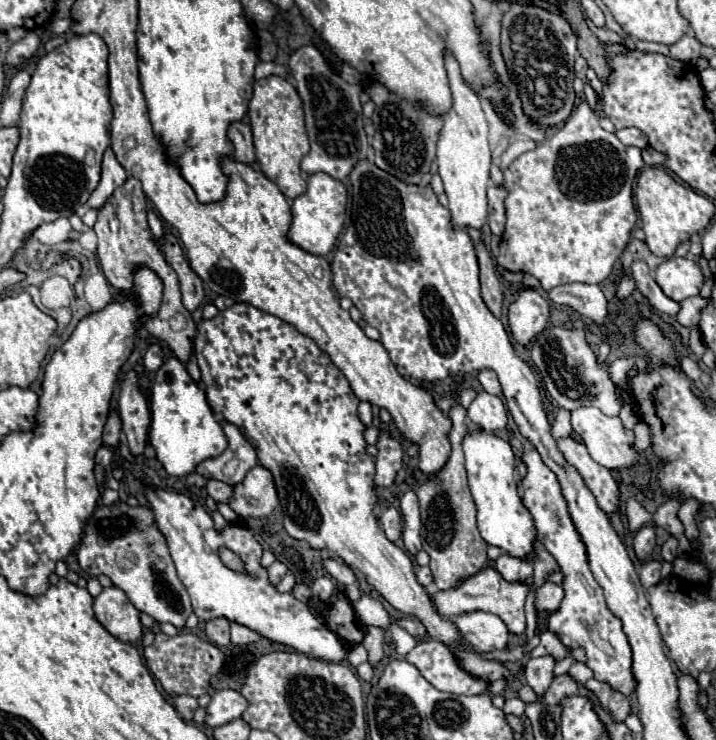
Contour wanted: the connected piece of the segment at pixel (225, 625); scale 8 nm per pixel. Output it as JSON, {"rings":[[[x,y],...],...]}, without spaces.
{"rings":[[[213,618],[207,622],[207,638],[217,646],[229,646],[229,620],[227,618]]]}

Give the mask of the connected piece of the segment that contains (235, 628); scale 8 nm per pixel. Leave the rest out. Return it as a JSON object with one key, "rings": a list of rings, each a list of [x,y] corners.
{"rings":[[[231,622],[231,642],[237,644],[237,646],[243,646],[243,644],[251,644],[251,642],[257,642],[261,636],[257,632],[253,632],[251,628],[243,626],[243,624],[237,624],[237,622]]]}

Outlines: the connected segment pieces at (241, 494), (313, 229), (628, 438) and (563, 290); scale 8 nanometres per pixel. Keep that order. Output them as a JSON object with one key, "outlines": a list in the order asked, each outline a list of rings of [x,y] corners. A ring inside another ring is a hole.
{"outlines":[[[[261,464],[247,472],[245,480],[235,486],[229,500],[229,506],[243,518],[269,516],[277,504],[279,496],[275,492],[275,482],[271,480],[271,472],[267,472]]],[[[319,172],[311,174],[307,178],[307,192],[297,196],[291,204],[291,214],[293,222],[287,232],[287,240],[299,248],[303,248],[309,254],[315,256],[327,256],[335,244],[337,238],[343,230],[345,222],[345,204],[347,204],[347,190],[343,182]]],[[[581,406],[581,408],[575,408],[571,410],[571,426],[573,430],[583,438],[591,458],[605,466],[605,468],[629,468],[631,464],[637,464],[637,450],[633,448],[633,432],[623,428],[621,420],[619,418],[611,418],[611,416],[605,416],[599,408],[595,406]]],[[[561,284],[547,290],[547,296],[555,304],[567,304],[599,326],[605,326],[603,322],[607,316],[607,300],[597,284]]]]}

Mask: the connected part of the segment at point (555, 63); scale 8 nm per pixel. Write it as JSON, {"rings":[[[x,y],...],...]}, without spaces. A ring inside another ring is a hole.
{"rings":[[[511,4],[511,8],[503,14],[501,50],[509,76],[519,82],[525,114],[543,126],[563,122],[571,114],[575,102],[573,64],[577,54],[577,34],[571,24],[549,10]]]}

